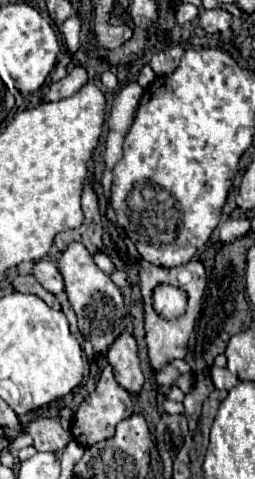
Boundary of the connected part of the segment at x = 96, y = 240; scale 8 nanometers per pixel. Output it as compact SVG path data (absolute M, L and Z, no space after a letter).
M89 184L83 186L83 194L81 194L81 206L83 206L83 214L85 214L85 220L79 228L73 228L73 230L65 230L61 234L55 236L55 246L59 250L65 250L69 242L77 240L77 242L83 242L85 248L95 254L101 250L101 234L103 234L103 228L101 228L101 216L99 216L99 206L97 206L97 196L93 192L93 188Z

